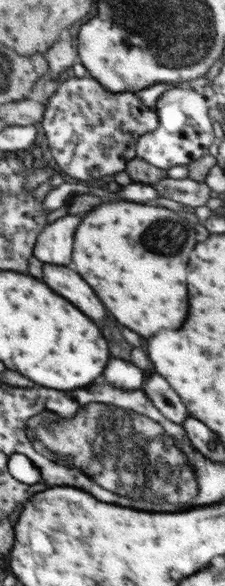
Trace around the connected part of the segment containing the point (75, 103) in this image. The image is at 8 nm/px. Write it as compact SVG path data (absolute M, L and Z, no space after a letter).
M70 75L68 80L57 82L55 88L49 92L44 106L43 115L39 121L41 130L47 139L51 158L70 181L90 181L125 170L126 163L137 156L138 138L158 127L157 112L144 105L137 95L131 92L110 92L89 76L76 78Z

